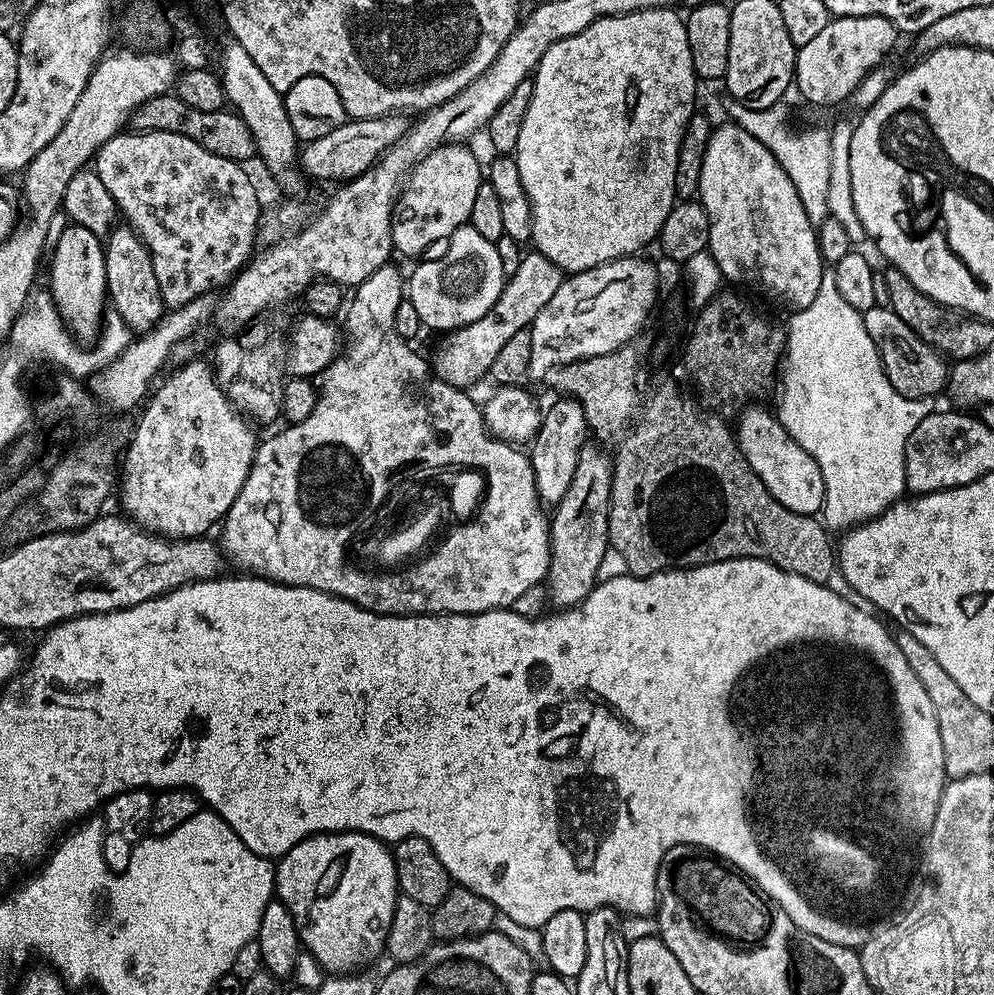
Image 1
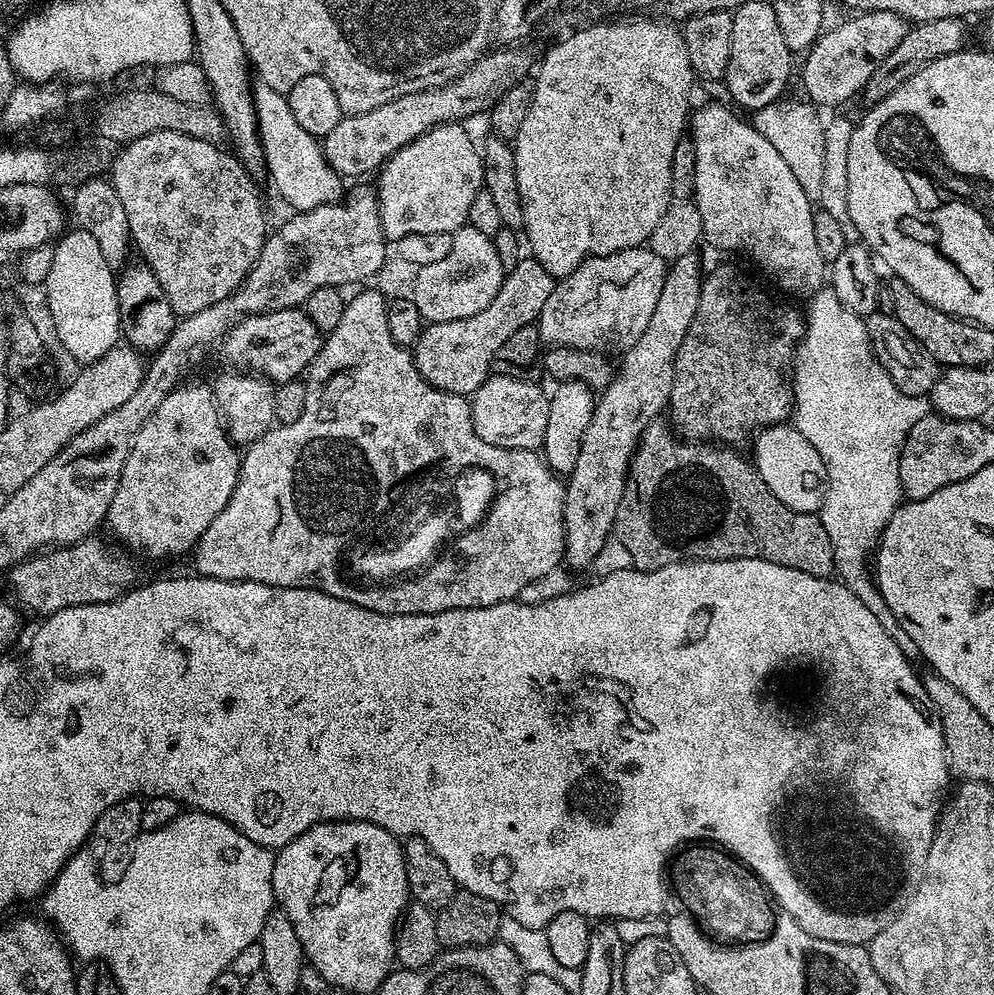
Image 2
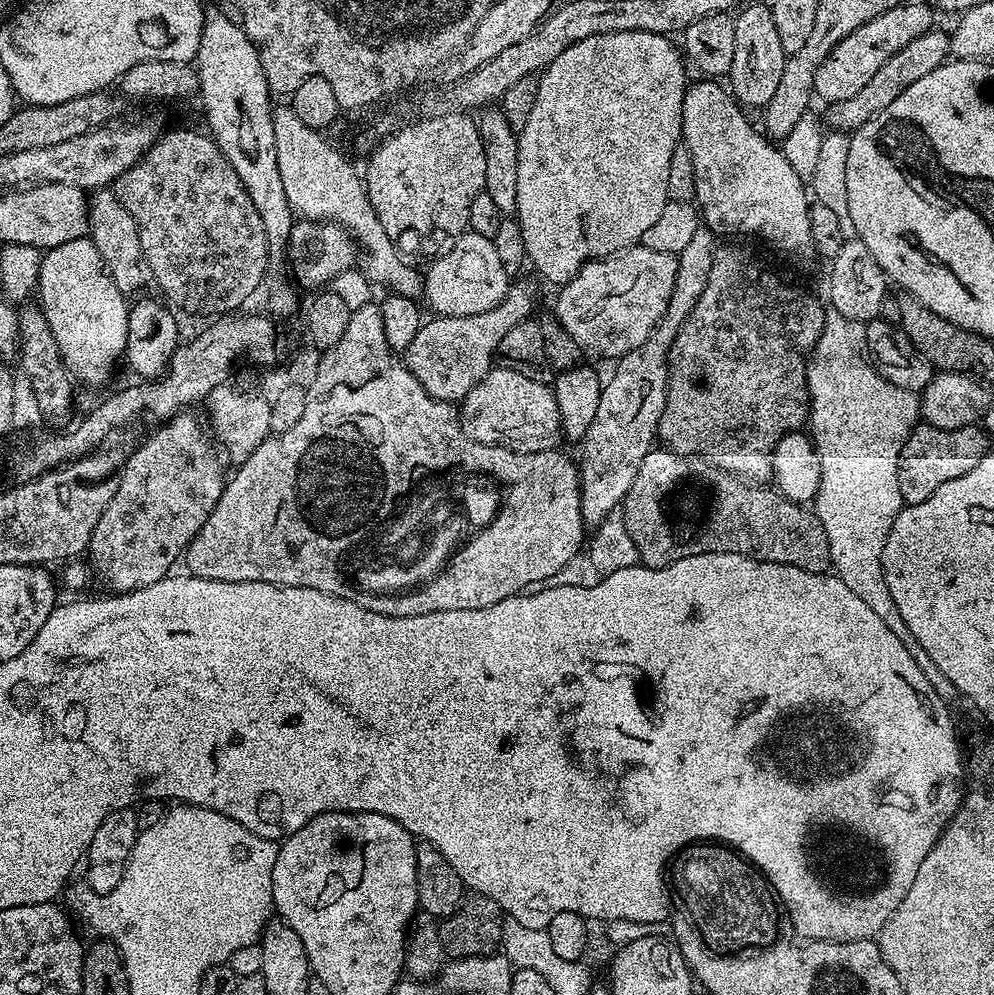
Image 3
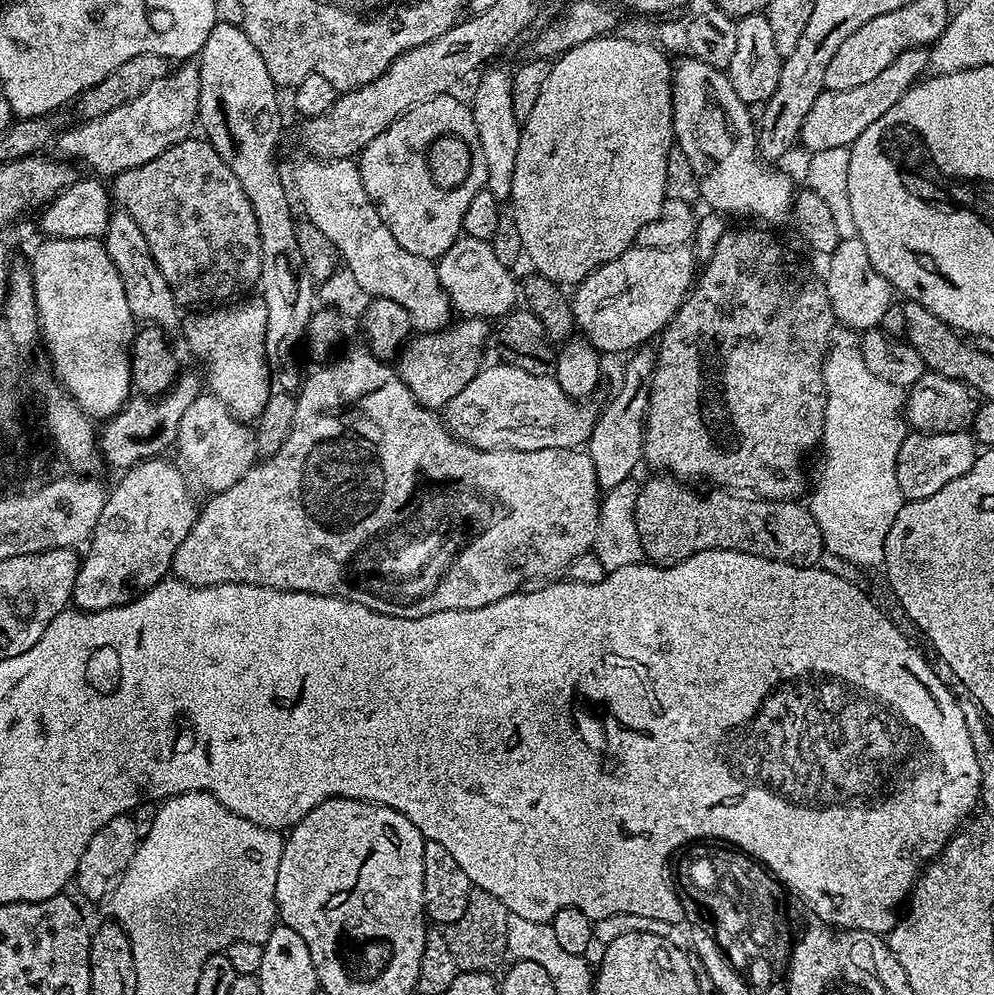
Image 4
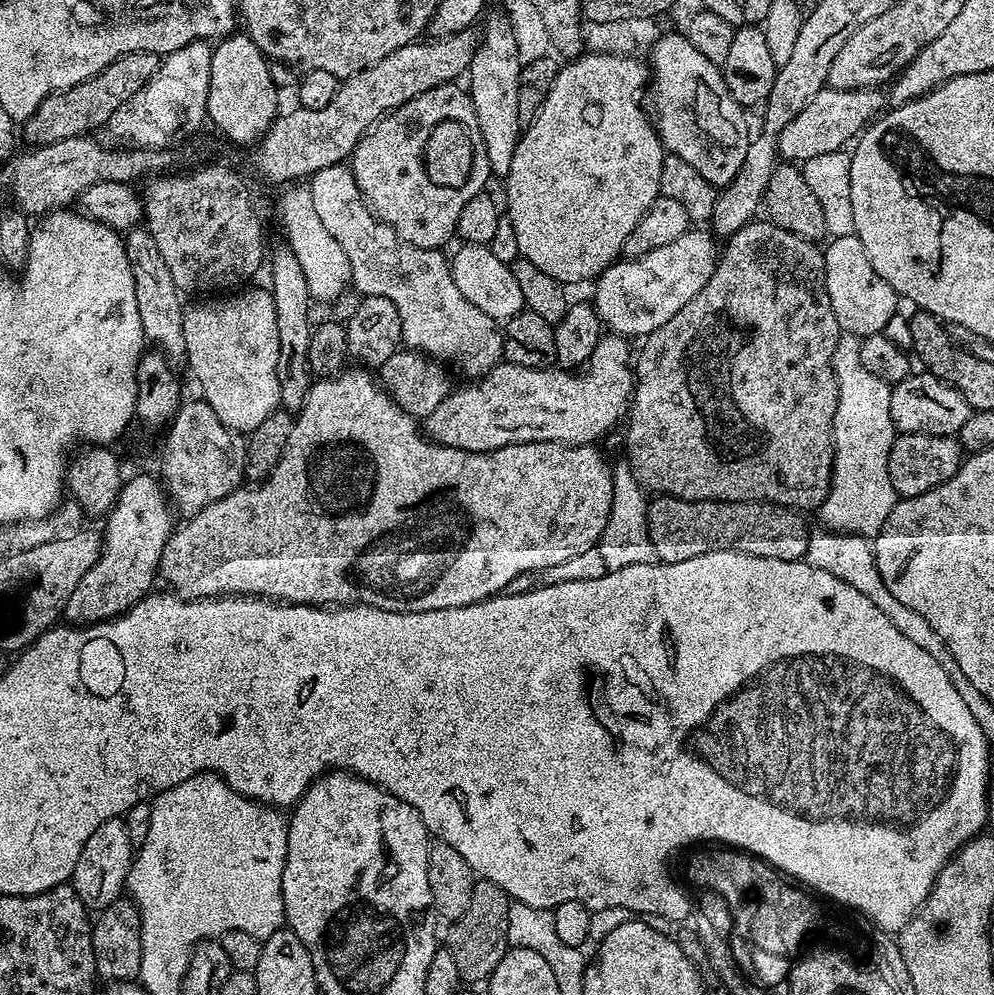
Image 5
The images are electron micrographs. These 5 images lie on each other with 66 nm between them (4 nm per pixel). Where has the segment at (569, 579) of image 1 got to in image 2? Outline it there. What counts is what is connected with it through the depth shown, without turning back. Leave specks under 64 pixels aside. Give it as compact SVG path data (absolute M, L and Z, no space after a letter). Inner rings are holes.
M696 252L682 254L682 258L668 264L668 273L664 279L662 294L654 306L654 315L646 325L646 330L642 330L642 338L638 338L638 342L634 342L634 346L630 346L619 357L620 368L618 364L611 383L599 393L590 426L586 426L586 434L582 434L582 450L578 450L578 462L574 462L574 470L567 473L564 490L564 560L572 568L591 569L595 556L613 535L632 456L635 455L645 430L657 423L659 416L656 415L663 408L665 411L669 407L668 399L674 386L674 362L678 358L678 346L682 346L682 338L686 338L686 330L690 330L690 322L694 322L694 314L698 314L698 302L702 302L706 268L700 265L698 257Z

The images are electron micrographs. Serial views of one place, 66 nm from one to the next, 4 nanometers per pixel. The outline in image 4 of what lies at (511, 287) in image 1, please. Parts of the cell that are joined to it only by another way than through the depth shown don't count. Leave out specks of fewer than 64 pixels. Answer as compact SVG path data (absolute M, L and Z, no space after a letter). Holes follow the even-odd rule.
M464 318L443 332L416 334L400 350L394 367L404 385L412 391L424 408L442 410L478 374L484 360L484 347L488 344L488 324L484 318Z

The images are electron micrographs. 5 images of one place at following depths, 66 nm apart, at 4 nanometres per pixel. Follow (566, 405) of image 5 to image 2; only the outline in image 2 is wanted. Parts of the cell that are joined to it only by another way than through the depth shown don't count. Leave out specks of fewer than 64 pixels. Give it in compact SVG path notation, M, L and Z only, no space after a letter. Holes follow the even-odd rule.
M492 374L478 391L472 393L472 421L482 442L518 450L536 450L543 445L550 396L530 381L519 376Z

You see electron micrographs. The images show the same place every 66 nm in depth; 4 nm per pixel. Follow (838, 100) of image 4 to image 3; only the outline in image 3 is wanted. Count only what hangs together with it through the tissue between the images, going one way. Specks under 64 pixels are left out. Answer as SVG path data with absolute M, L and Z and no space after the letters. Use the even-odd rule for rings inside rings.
M933 30L926 34L918 34L918 38L914 38L914 42L902 46L902 50L898 50L898 54L894 54L894 58L885 62L878 70L878 74L874 74L874 78L870 78L870 82L866 82L866 86L862 86L862 90L858 90L858 94L833 104L827 109L828 120L832 123L831 127L841 132L851 133L866 122L870 122L870 118L882 114L882 110L886 110L886 106L890 106L890 102L894 102L894 98L898 98L898 94L902 94L902 90L906 90L906 86L914 86L914 82L918 82L918 78L930 74L930 70L945 64L949 54L950 36L947 31Z

